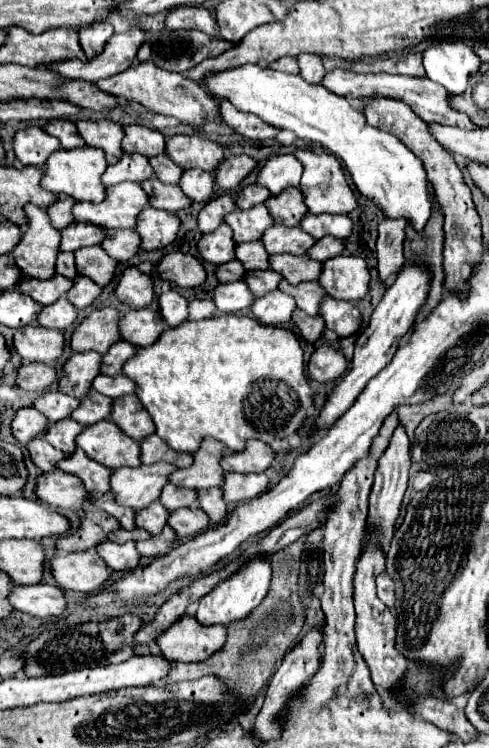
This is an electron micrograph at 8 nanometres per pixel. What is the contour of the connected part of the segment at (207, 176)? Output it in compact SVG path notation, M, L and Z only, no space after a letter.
M190 169L190 171L184 171L180 179L180 187L192 201L206 203L214 197L214 179L216 179L214 173Z

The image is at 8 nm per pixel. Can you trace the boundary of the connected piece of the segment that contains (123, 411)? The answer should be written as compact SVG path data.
M124 395L120 399L114 399L114 407L112 407L112 415L110 419L132 439L146 439L148 435L154 433L156 425L152 423L152 417L148 415L148 411L144 411L144 407L140 407L140 399L136 399L136 395Z

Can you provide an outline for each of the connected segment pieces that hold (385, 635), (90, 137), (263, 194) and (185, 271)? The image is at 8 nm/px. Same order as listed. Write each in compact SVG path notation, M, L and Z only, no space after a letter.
M372 541L366 543L358 565L356 565L356 583L354 583L354 609L356 609L356 643L358 651L364 657L374 685L384 691L390 691L406 673L406 657L396 651L396 621L390 609L376 597L376 577L386 569L384 553Z
M78 121L78 133L90 147L100 147L106 153L108 163L116 163L122 151L124 127L112 121Z
M248 185L240 191L238 199L236 199L236 205L238 209L252 209L254 205L260 205L264 203L272 193L266 189L266 187L260 187L260 185Z
M168 253L160 265L160 277L176 283L182 289L192 289L200 287L206 279L206 269L200 259L188 253Z

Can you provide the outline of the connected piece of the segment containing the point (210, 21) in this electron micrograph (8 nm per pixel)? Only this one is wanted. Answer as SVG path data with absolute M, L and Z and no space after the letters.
M176 7L166 15L164 25L168 29L200 29L208 35L218 35L216 19L204 7Z

